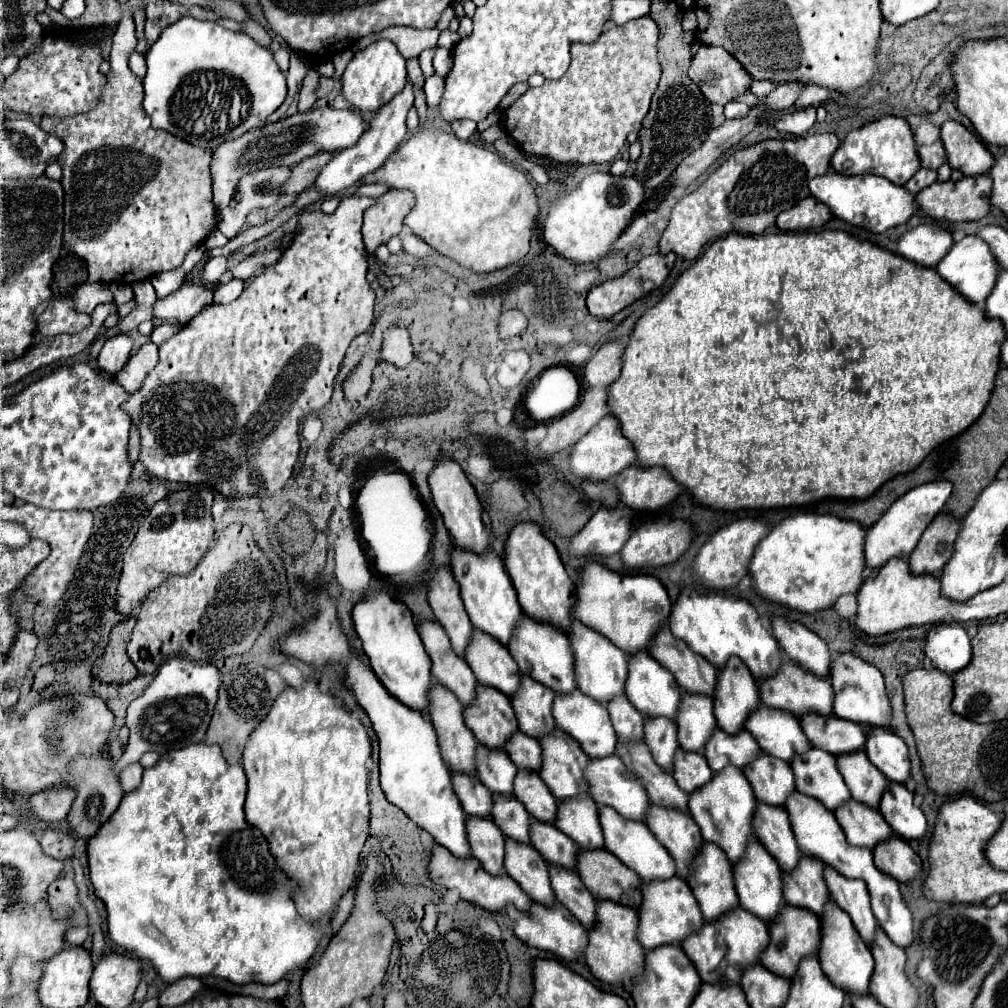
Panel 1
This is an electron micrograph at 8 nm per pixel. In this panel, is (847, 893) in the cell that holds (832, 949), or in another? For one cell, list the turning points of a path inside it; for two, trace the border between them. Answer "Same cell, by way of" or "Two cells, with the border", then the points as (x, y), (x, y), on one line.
Two cells, with the border (833, 903), (837, 903), (839, 908), (849, 915), (859, 936), (862, 936), (863, 942), (871, 949)

